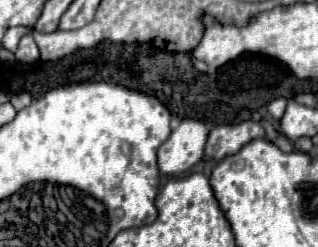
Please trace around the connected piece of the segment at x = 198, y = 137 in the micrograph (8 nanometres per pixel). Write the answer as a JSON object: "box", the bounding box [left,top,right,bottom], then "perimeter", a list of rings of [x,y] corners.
{"box":[158,119,208,175],"perimeter":[[[182,119],[168,141],[158,149],[158,167],[162,175],[182,175],[190,171],[204,155],[208,127],[200,119]]]}

